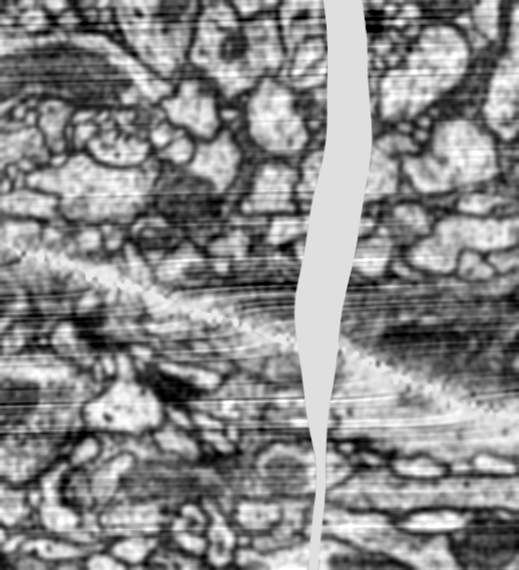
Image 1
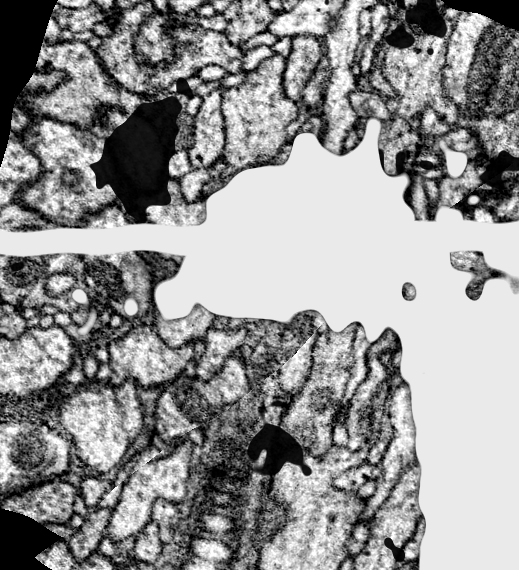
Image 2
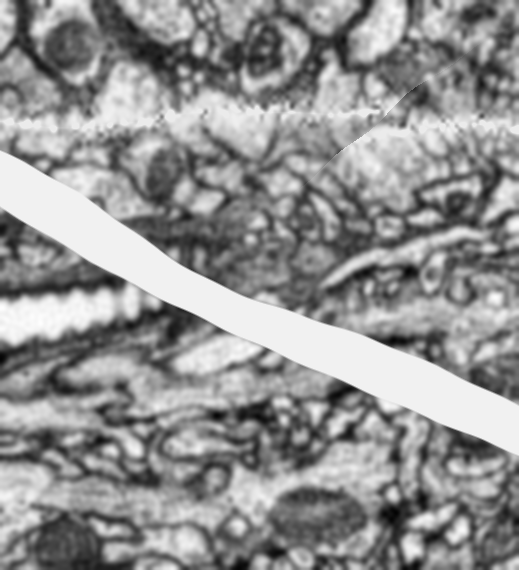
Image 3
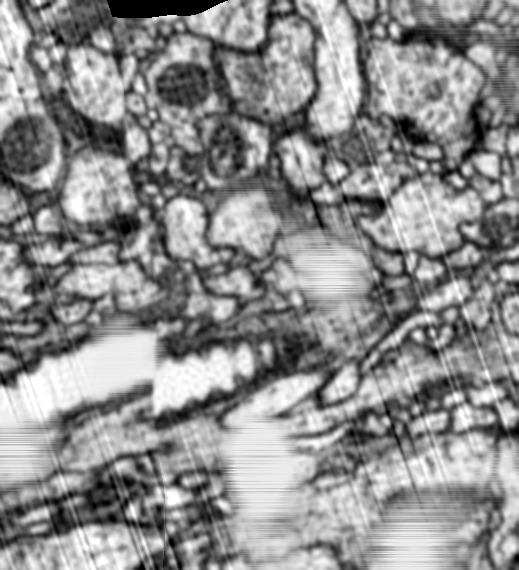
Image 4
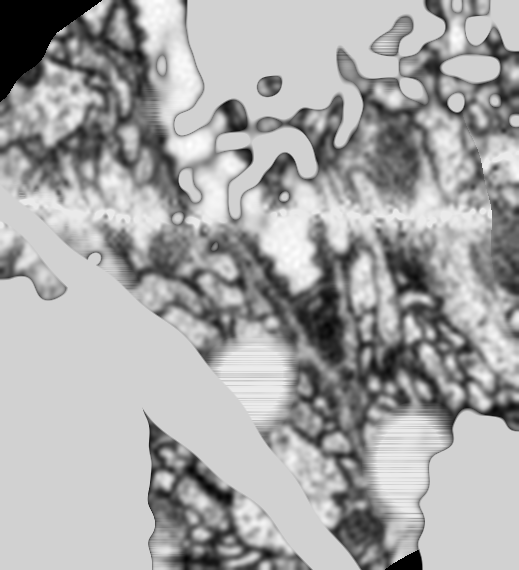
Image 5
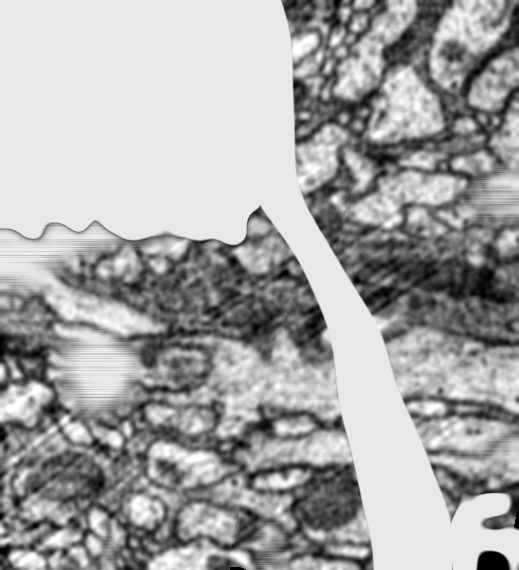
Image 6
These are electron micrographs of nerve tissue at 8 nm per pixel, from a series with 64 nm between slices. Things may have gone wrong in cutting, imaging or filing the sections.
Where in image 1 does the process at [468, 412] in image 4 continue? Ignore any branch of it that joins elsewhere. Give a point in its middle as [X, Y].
[127, 407]

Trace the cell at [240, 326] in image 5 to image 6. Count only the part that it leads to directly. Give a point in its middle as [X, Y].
[174, 245]

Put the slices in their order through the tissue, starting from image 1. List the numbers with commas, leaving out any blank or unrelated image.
1, 6, 2, 3, 4, 5

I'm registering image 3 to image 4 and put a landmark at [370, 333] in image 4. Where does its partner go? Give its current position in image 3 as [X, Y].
[319, 279]

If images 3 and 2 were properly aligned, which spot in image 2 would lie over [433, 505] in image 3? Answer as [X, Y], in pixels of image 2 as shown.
[516, 185]

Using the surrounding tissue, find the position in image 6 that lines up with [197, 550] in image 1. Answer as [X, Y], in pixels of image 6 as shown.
[97, 545]

